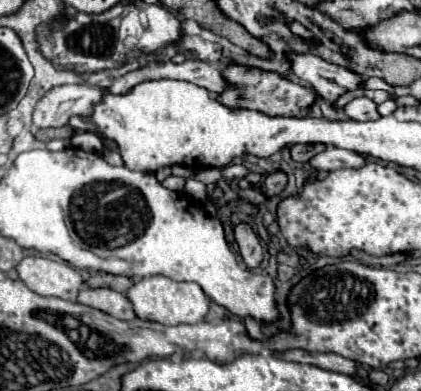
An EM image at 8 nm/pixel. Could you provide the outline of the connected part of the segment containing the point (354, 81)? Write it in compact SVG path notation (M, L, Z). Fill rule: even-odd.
M286 53L286 57L290 59L292 73L298 77L298 81L302 85L314 87L320 97L324 97L332 103L346 91L360 89L360 85L362 85L362 77L358 73L352 73L346 67L328 63L318 55Z

